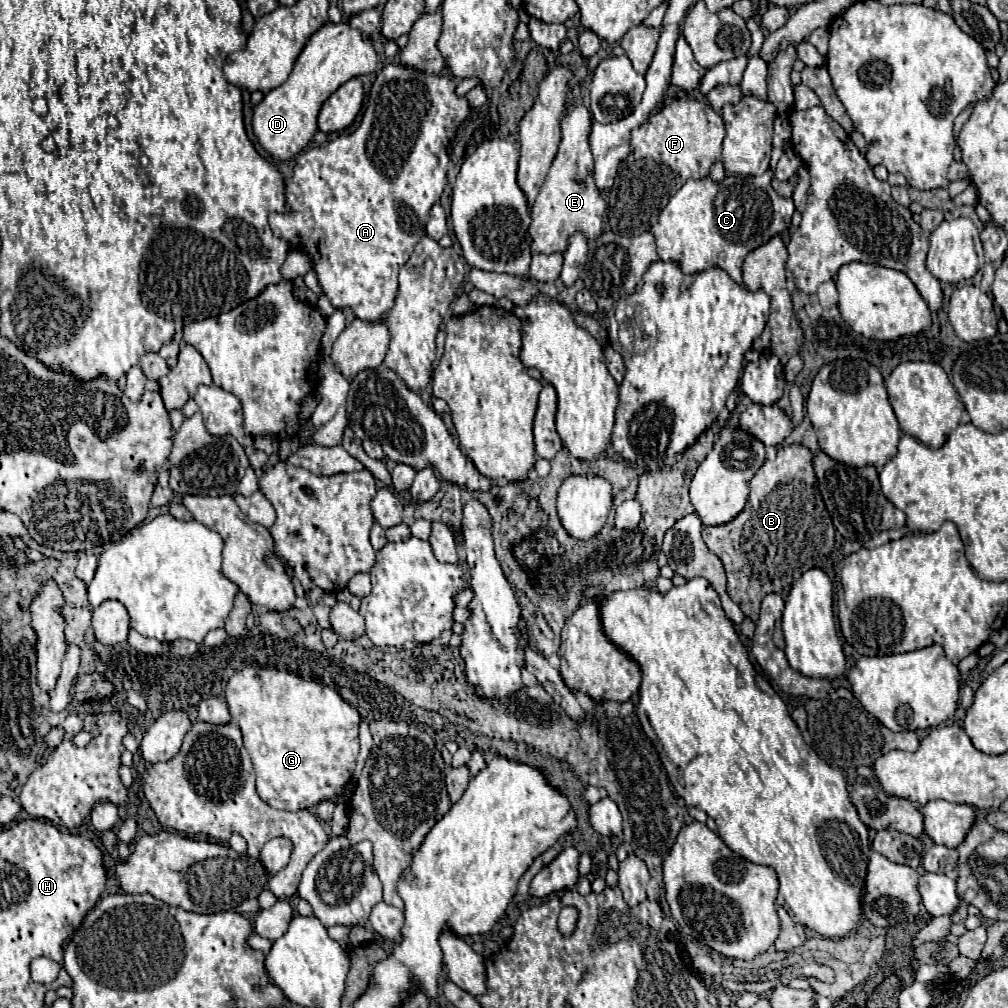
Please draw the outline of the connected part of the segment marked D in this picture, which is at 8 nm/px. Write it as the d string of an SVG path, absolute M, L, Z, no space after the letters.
M346 22L340 24L324 24L306 44L302 54L298 56L294 70L288 80L270 90L264 100L254 108L252 130L260 146L274 160L290 160L294 158L316 134L316 118L324 100L340 88L350 78L370 74L376 70L376 52L370 40L364 40L356 28Z

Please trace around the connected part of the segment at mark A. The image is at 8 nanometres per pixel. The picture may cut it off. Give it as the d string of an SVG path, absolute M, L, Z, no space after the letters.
M386 64L370 90L368 96L368 106L362 114L362 120L358 124L358 128L350 134L342 134L336 140L318 146L318 148L310 148L306 152L302 152L296 158L296 166L294 166L294 174L290 178L290 182L286 182L284 188L284 196L286 196L286 208L290 210L288 214L276 214L272 212L268 216L270 228L274 232L276 238L288 242L290 250L302 250L304 254L310 256L312 260L312 268L318 276L318 282L324 290L324 294L332 300L334 308L352 308L356 318L362 320L382 320L384 314L392 308L394 300L396 300L396 292L398 292L398 270L408 262L410 254L414 252L414 246L418 244L418 240L426 234L426 222L430 216L430 208L434 206L434 202L439 201L448 180L446 180L446 168L448 168L448 150L446 144L450 140L450 136L456 132L456 128L460 126L460 122L468 116L470 106L466 98L458 98L454 94L456 82L450 76L434 76L434 74L426 74L426 72L418 72L414 68L406 68L402 64Z

